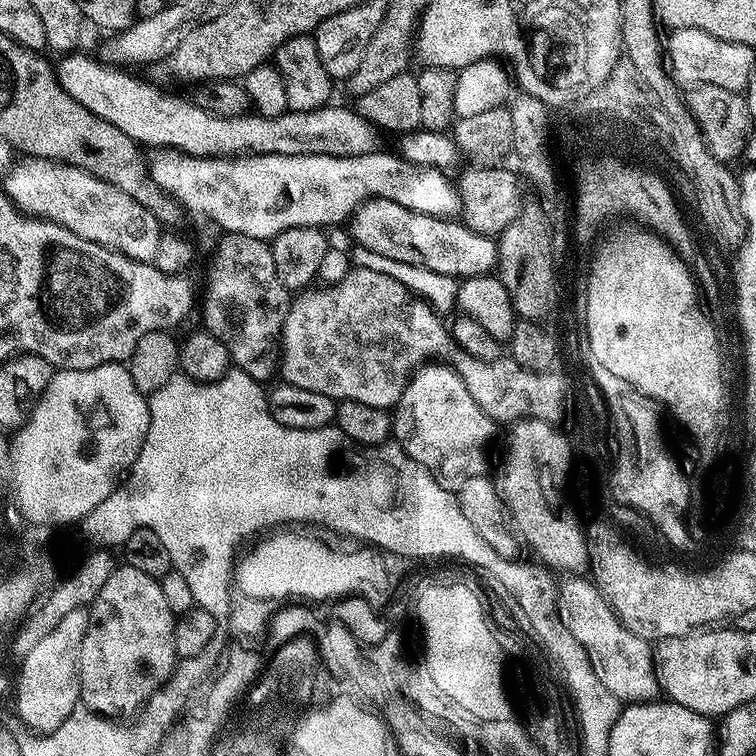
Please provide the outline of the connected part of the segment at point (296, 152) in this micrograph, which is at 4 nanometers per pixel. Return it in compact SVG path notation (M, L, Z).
M64 54L55 65L56 77L90 114L106 118L110 126L118 126L140 146L150 144L151 149L174 148L189 156L220 156L235 154L274 153L287 156L361 156L377 151L377 129L362 119L351 107L325 106L309 112L291 110L277 116L249 114L238 118L218 118L206 114L191 99L158 92L152 85L131 76L131 71L107 66L97 59L81 54Z

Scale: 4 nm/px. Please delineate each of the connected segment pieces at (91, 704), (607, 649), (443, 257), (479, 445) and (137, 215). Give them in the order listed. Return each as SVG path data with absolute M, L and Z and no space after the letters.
M125 563L113 567L110 578L106 578L102 590L98 590L98 598L90 606L88 629L78 654L76 669L80 675L80 704L109 718L128 718L143 709L153 693L172 676L178 661L172 641L173 623L174 614L170 606L166 606L157 577L142 574L142 570L134 570Z
M580 574L573 575L559 587L560 617L566 630L578 638L582 650L586 650L590 658L594 674L598 674L602 686L606 686L614 698L625 705L655 701L661 695L661 690L656 677L653 645L638 634L626 630L610 602L606 602L606 598L596 589L595 583L584 578Z
M369 198L357 205L351 224L353 245L374 250L382 258L394 258L394 262L410 262L457 278L487 276L498 264L493 237L470 230L459 219L415 212L386 198Z
M430 362L418 368L391 417L395 443L442 487L458 490L467 479L489 471L488 443L496 436L497 421L491 420L470 398L466 382L447 363Z
M30 156L17 159L9 167L3 180L3 195L11 200L13 208L29 218L49 220L70 230L78 238L86 238L95 244L112 248L135 260L151 262L158 250L162 225L156 221L159 220L157 213L134 202L134 198L130 198L130 194L122 194L122 190L118 190L118 186L110 186L110 182L102 182L98 178L86 174L86 170L78 170L69 164L59 164L57 160L43 160L37 156Z

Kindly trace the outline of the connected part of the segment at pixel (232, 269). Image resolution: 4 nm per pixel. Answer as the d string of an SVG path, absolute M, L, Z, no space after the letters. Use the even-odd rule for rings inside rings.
M230 232L221 237L216 244L216 253L212 256L212 265L208 268L208 293L204 296L202 324L209 334L224 343L232 356L233 365L239 371L250 374L250 378L255 380L267 382L272 372L274 376L278 368L278 341L288 313L290 292L282 286L278 270L274 270L269 241L250 238L237 232Z

